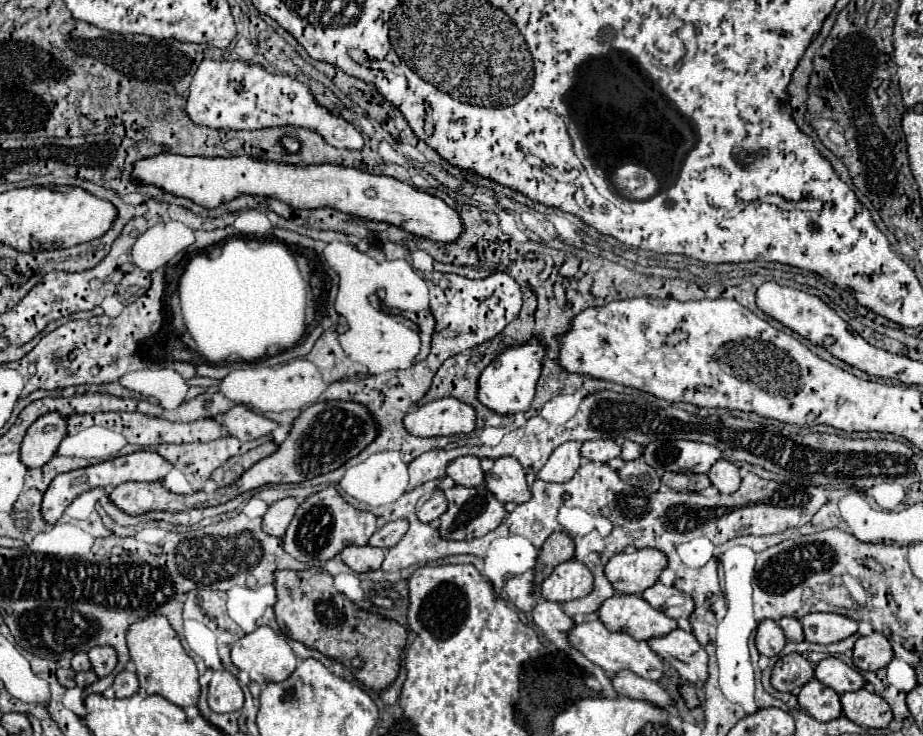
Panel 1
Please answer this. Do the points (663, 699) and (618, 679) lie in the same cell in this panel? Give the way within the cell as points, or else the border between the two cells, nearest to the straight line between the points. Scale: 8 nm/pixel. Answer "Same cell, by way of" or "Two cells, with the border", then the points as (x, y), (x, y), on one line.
Same cell, by way of (641, 684)

